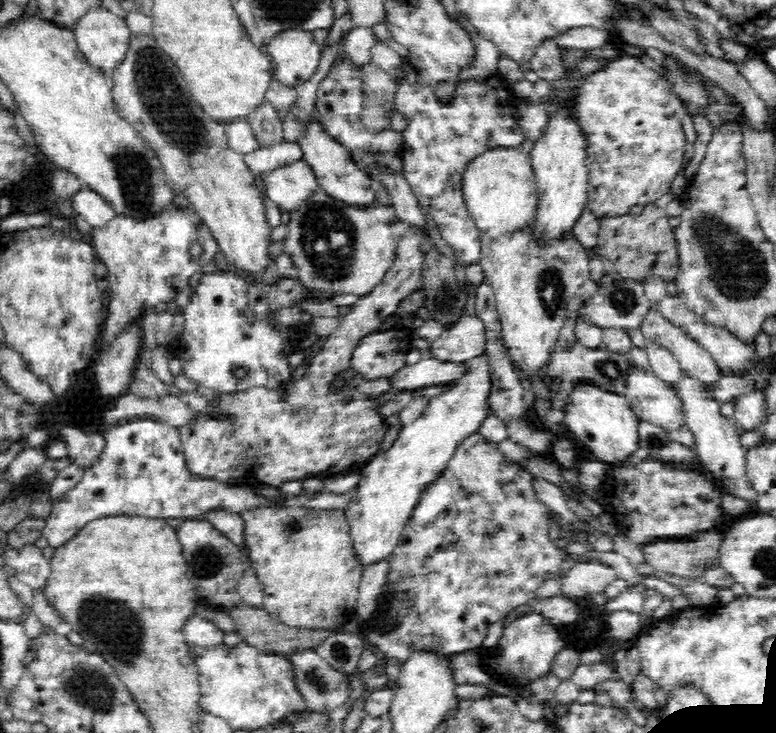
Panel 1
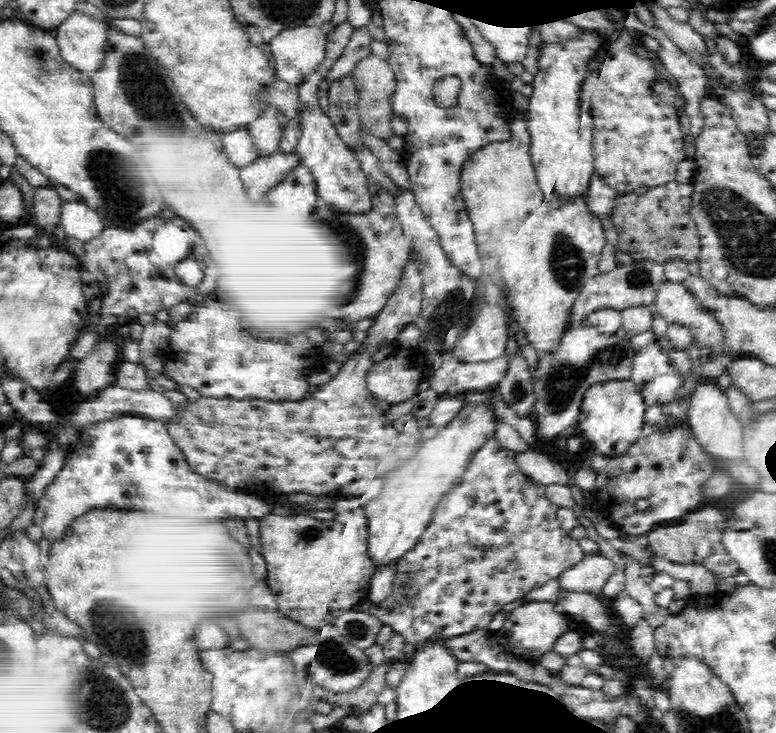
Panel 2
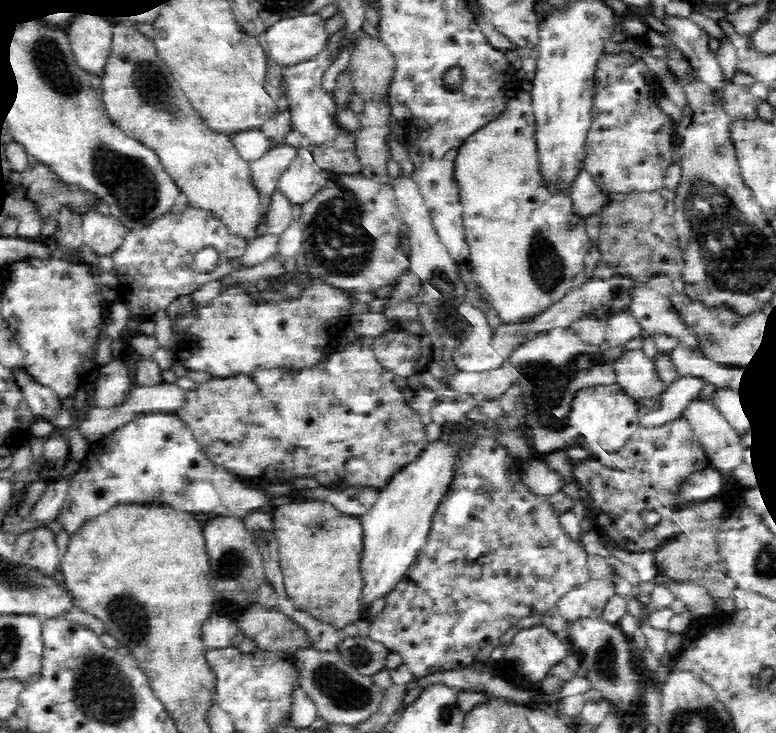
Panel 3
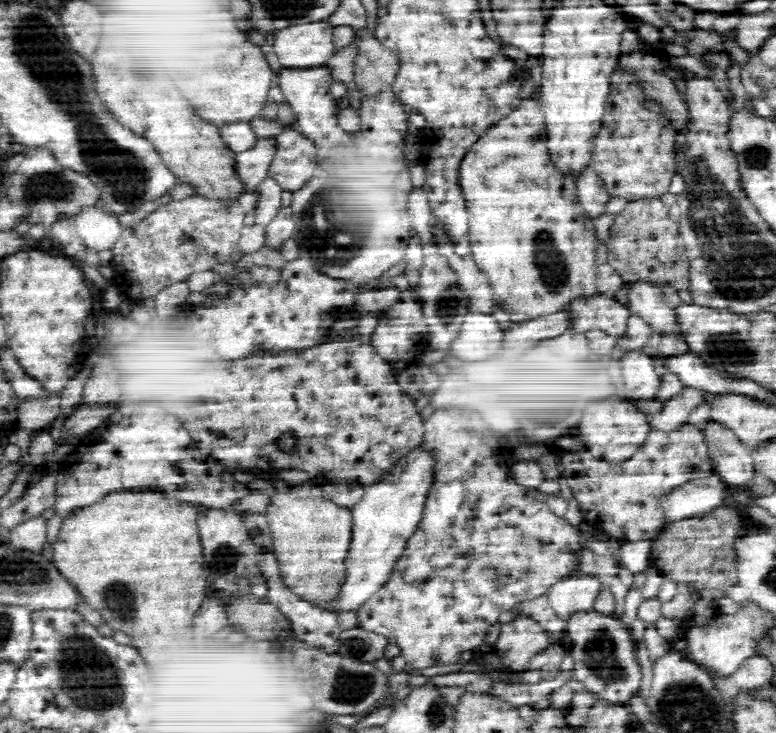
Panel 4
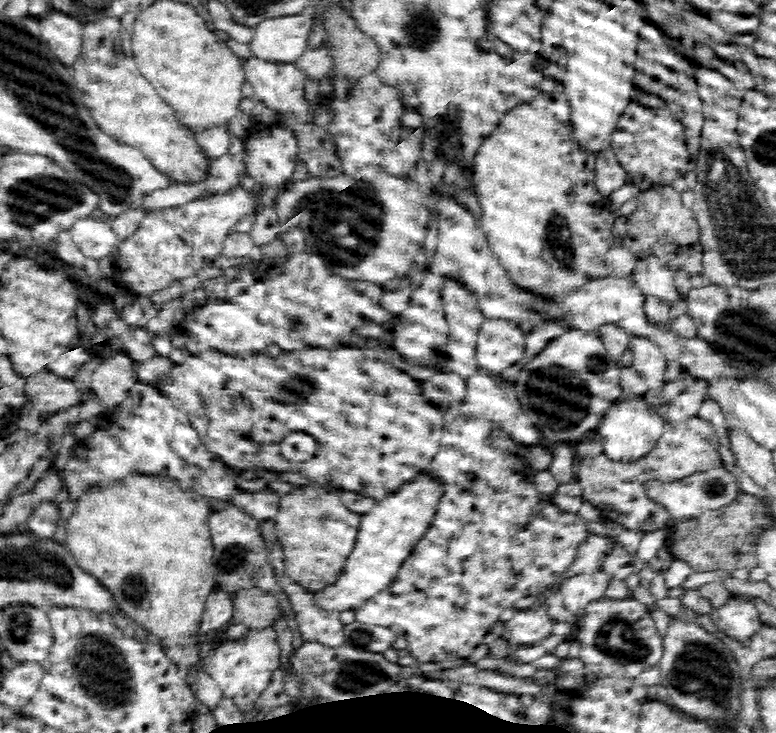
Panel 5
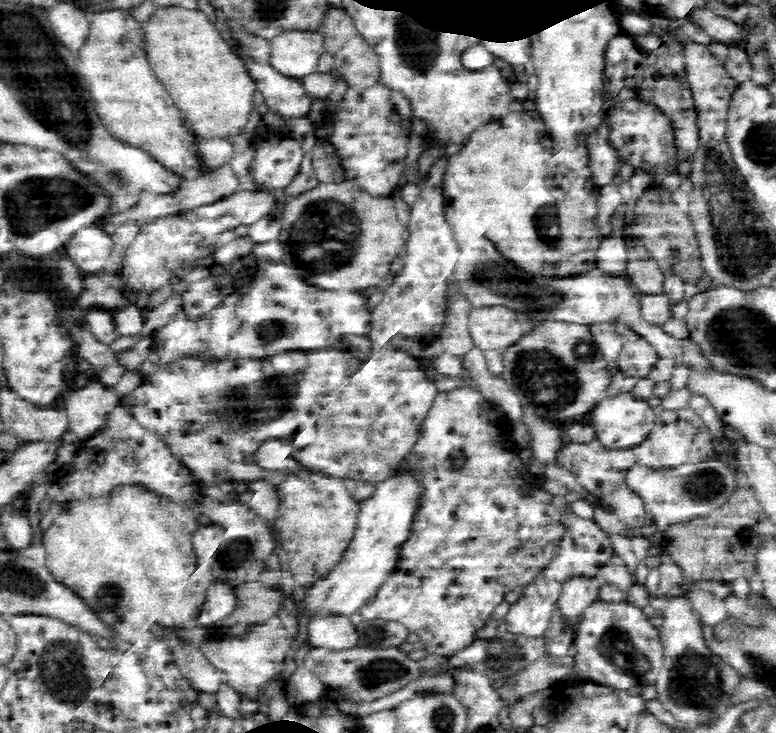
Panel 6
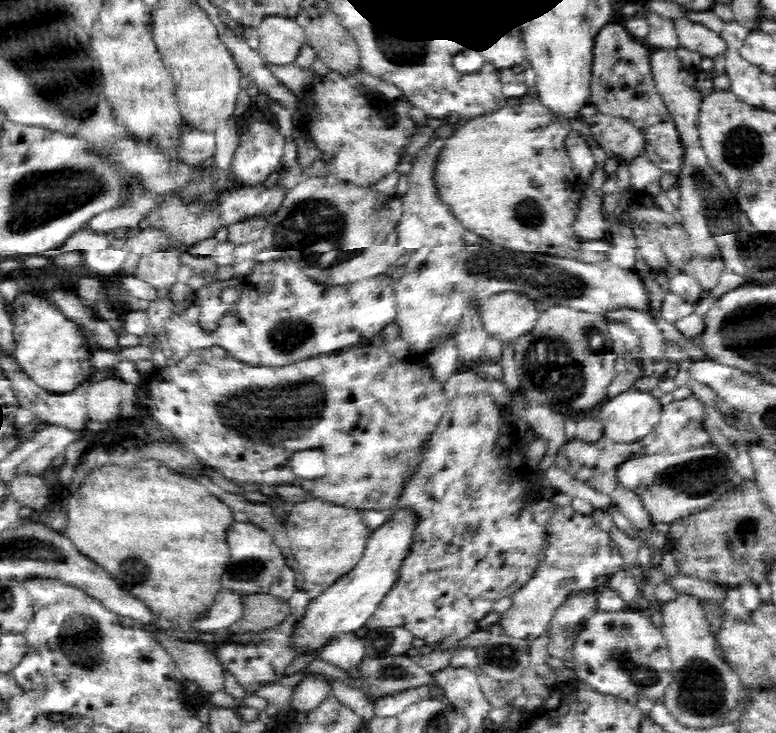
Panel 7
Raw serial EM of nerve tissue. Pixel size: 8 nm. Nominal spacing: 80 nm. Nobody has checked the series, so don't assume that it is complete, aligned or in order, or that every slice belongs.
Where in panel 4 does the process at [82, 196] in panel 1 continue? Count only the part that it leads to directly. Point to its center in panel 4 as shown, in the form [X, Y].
[99, 229]

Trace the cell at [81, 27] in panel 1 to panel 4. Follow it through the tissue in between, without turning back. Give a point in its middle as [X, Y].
[82, 21]

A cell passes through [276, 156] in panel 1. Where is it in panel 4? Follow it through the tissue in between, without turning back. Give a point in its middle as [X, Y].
[251, 167]

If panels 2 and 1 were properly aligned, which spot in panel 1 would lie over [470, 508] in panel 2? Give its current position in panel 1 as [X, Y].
[452, 499]

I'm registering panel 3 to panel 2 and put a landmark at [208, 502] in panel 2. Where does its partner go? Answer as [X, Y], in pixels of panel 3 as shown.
[223, 494]

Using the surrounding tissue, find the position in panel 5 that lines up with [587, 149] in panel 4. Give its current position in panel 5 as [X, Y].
[606, 142]

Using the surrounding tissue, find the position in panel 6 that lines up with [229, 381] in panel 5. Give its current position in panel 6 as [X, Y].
[207, 395]

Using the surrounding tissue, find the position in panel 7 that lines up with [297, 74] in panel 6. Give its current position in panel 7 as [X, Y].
[281, 62]

